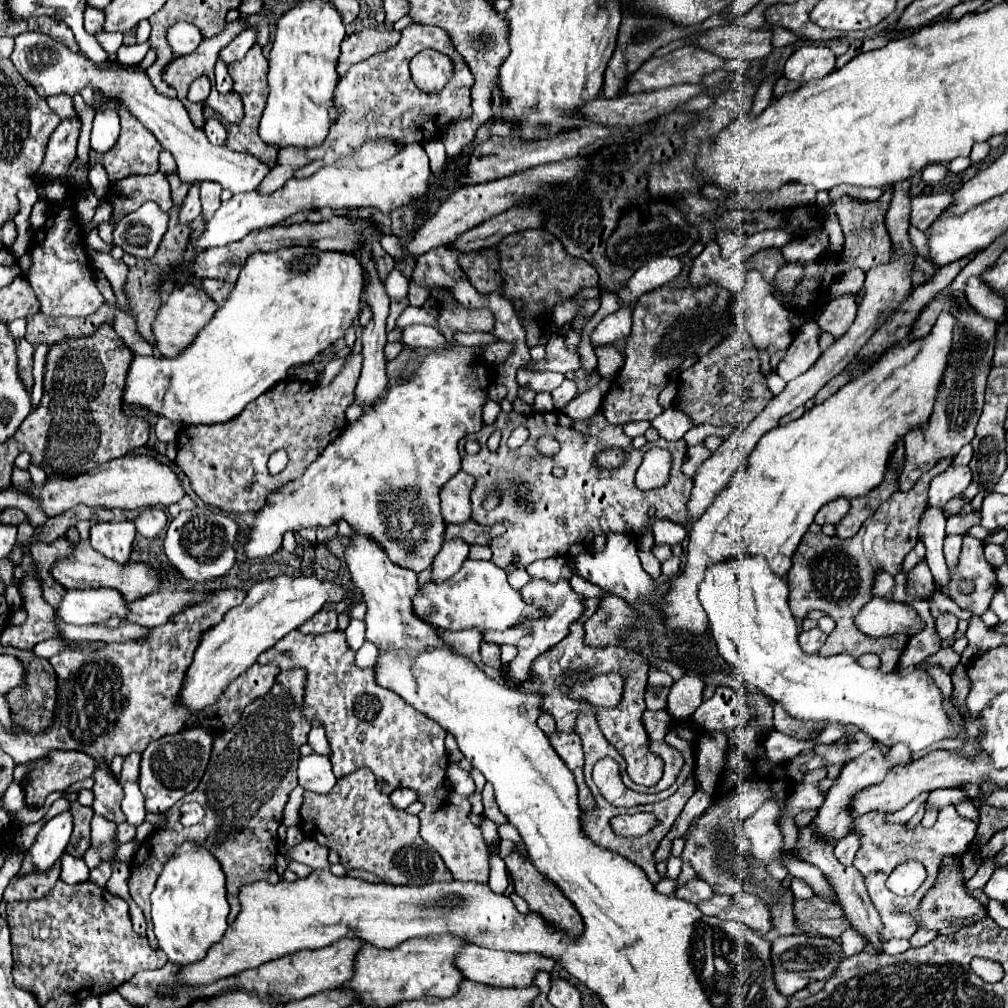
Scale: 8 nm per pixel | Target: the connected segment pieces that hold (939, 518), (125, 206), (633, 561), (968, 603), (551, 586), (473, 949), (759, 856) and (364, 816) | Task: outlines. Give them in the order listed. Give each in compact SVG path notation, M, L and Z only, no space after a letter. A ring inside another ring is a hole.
M930 508L922 514L922 524L920 524L920 542L926 546L926 562L932 570L936 588L944 588L948 582L948 566L942 554L942 540L944 540L944 524L946 516L944 510Z
M162 172L148 176L126 176L114 184L112 192L106 194L106 200L112 204L110 222L116 224L122 216L138 210L144 202L156 202L162 212L172 208L170 184Z
M612 532L608 536L608 542L606 542L604 550L580 552L572 560L568 560L568 566L570 566L572 574L588 580L590 584L600 586L602 590L610 590L612 594L616 594L616 596L620 596L624 600L630 600L630 602L644 600L646 596L650 596L656 590L654 580L644 572L644 568L640 564L636 540L632 536L626 536L626 534Z
M964 536L962 552L958 558L958 564L954 570L950 570L950 582L946 596L952 598L960 608L970 608L976 616L982 616L992 600L992 594L996 592L996 572L984 558L984 544L976 540L974 536ZM962 580L972 580L976 590L974 594L960 594L958 584Z
M530 580L524 588L522 588L522 596L526 602L530 604L536 604L540 608L544 608L544 616L540 620L532 620L530 624L520 624L518 628L510 628L510 630L504 630L500 634L494 634L494 632L486 632L484 634L484 640L488 642L494 642L494 644L512 644L516 646L518 650L518 660L512 662L510 670L508 670L508 682L510 684L522 684L526 680L532 678L532 672L530 672L530 666L532 662L542 656L544 652L548 652L554 644L558 644L562 638L568 636L568 628L572 622L578 622L582 612L584 612L584 596L576 594L570 586L568 580L560 580L560 582L546 582L546 580Z
M468 944L464 946L458 956L454 958L456 968L462 972L462 976L466 980L474 980L480 984L490 984L490 986L498 986L498 988L526 988L532 984L536 972L552 970L552 964L546 956L538 956L538 954L514 954L514 952L498 952L498 950L488 950L482 946L474 946Z
M770 800L744 824L744 834L750 840L752 854L756 860L764 864L770 864L780 856L782 834L776 816L778 816L778 804L776 800Z
M362 768L342 780L336 782L336 786L328 794L314 794L306 792L304 794L304 804L300 808L300 830L306 838L318 840L322 846L334 850L340 854L342 866L348 870L368 870L376 876L380 876L382 882L386 884L428 884L428 882L450 882L450 870L422 838L420 838L420 820L418 816L412 816L404 810L396 810L390 806L390 798L384 796L376 788L376 778L370 770Z

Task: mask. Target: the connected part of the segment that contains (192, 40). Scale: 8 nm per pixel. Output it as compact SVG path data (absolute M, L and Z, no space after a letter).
M178 22L168 28L166 40L168 40L174 56L184 56L184 54L194 52L194 48L198 48L198 44L202 42L202 34L194 24Z

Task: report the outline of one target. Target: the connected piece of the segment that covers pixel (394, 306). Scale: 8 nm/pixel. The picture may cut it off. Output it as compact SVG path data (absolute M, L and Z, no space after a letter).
M406 298L403 302L391 301L390 303L390 311L388 315L388 326L386 326L386 330L390 332L390 330L394 330L394 324L396 324L396 318L404 312L404 310L409 306L409 300Z

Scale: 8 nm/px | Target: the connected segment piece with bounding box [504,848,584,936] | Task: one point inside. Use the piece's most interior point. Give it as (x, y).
(543, 896)

